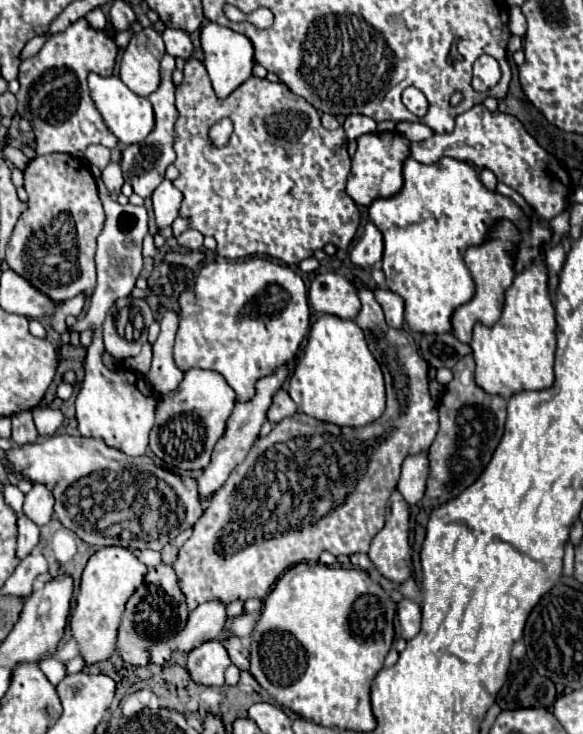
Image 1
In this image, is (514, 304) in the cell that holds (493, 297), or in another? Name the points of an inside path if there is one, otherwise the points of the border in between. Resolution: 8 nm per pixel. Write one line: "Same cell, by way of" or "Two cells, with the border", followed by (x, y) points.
Two cells, with the border (469, 344), (476, 324), (480, 323), (491, 328), (500, 321), (506, 290), (512, 286), (512, 282), (517, 275)

